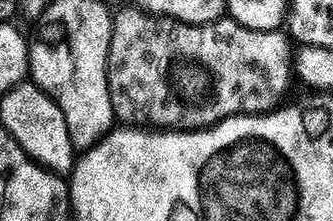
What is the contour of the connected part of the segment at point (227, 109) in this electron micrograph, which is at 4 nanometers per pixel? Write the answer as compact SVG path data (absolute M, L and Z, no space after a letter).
M230 19L204 27L204 57L218 73L220 120L273 113L283 104L292 82L292 46L282 31L255 33Z

